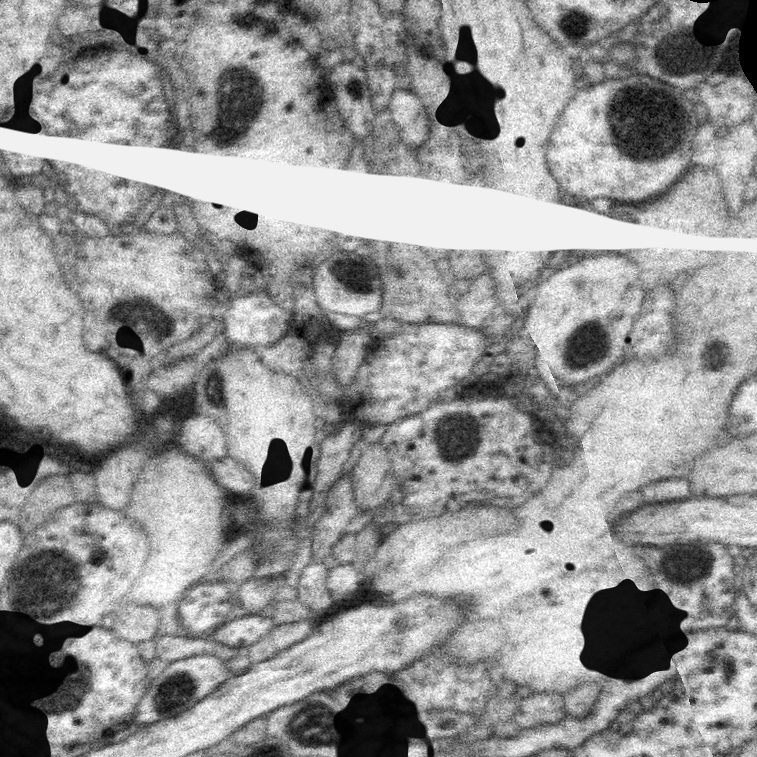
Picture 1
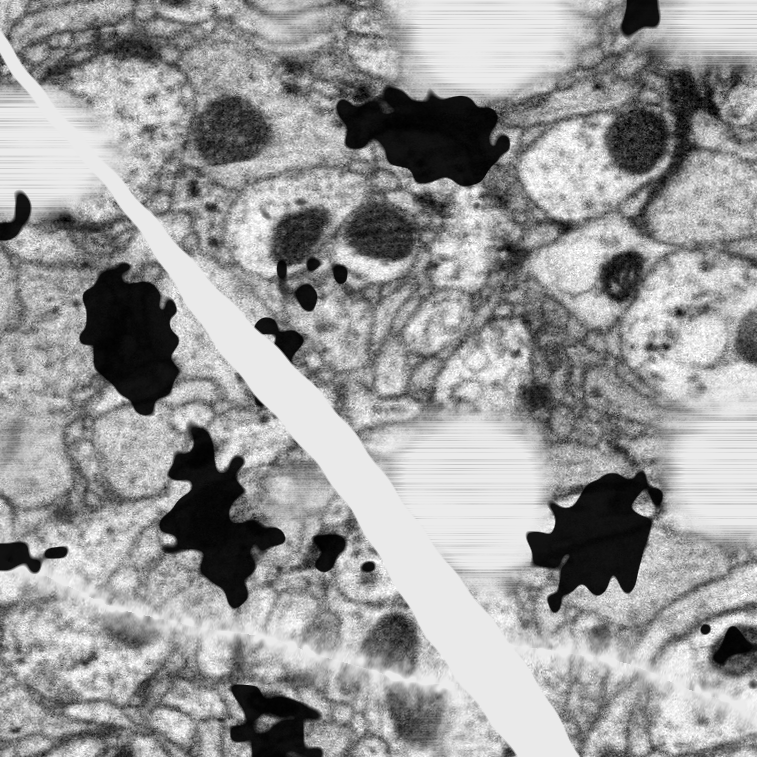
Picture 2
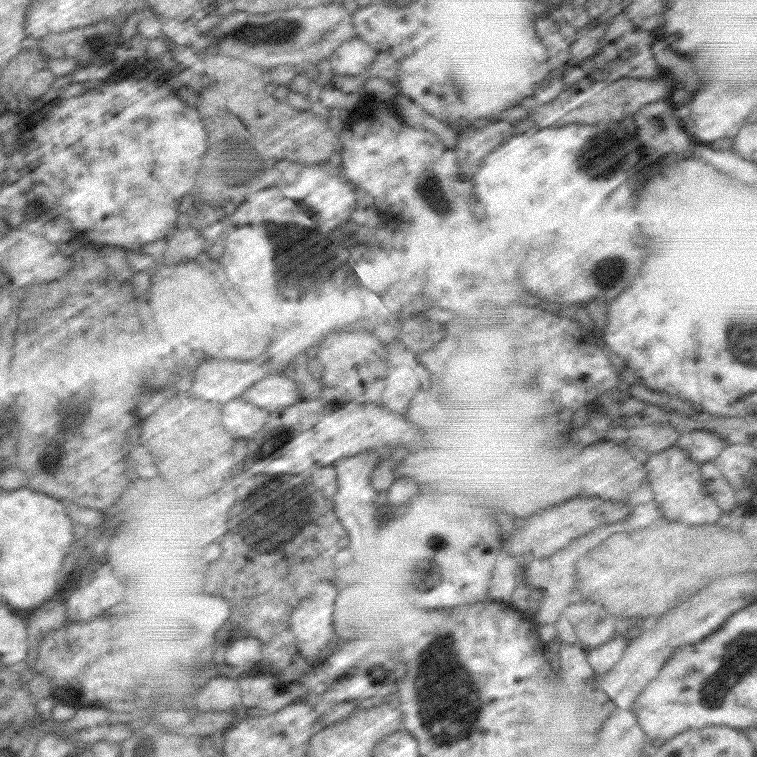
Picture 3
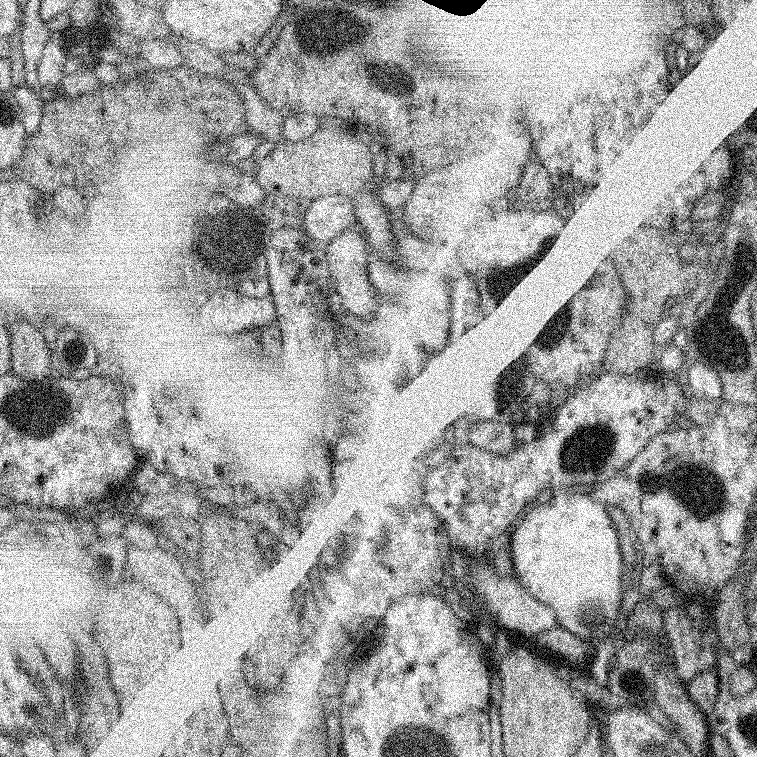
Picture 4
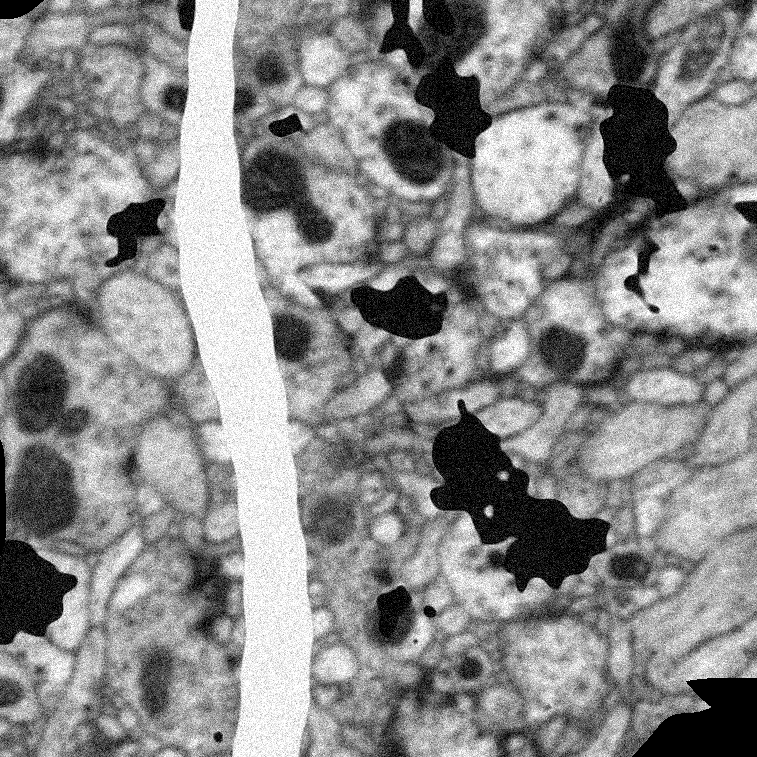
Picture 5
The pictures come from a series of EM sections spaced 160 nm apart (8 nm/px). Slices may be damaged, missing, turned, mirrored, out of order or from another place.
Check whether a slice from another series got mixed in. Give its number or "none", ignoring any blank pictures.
none

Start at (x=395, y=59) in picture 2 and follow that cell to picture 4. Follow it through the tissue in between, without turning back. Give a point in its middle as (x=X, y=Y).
(x=702, y=380)

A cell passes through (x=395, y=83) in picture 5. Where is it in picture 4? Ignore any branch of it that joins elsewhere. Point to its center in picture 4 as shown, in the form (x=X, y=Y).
(x=598, y=431)

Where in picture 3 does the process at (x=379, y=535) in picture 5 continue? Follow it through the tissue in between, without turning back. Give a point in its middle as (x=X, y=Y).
(x=478, y=694)

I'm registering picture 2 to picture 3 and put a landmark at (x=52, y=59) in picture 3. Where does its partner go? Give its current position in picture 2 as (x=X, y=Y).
(x=45, y=36)

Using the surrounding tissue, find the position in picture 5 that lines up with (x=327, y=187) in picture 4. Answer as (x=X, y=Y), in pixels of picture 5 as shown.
(x=193, y=456)

